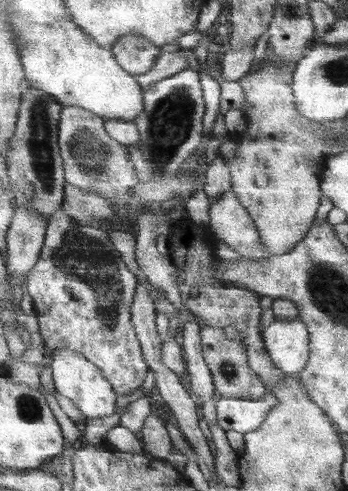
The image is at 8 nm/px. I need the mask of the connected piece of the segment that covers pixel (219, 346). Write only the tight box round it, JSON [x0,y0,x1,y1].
[202,325,268,401]

